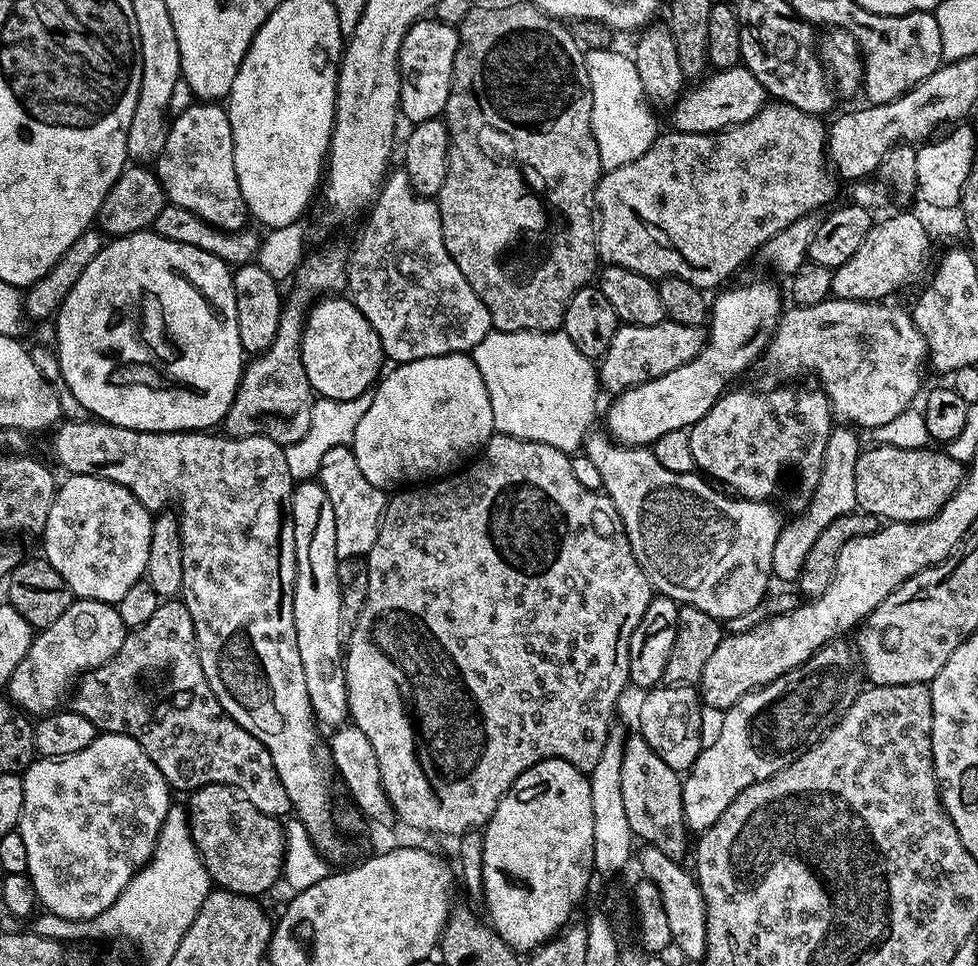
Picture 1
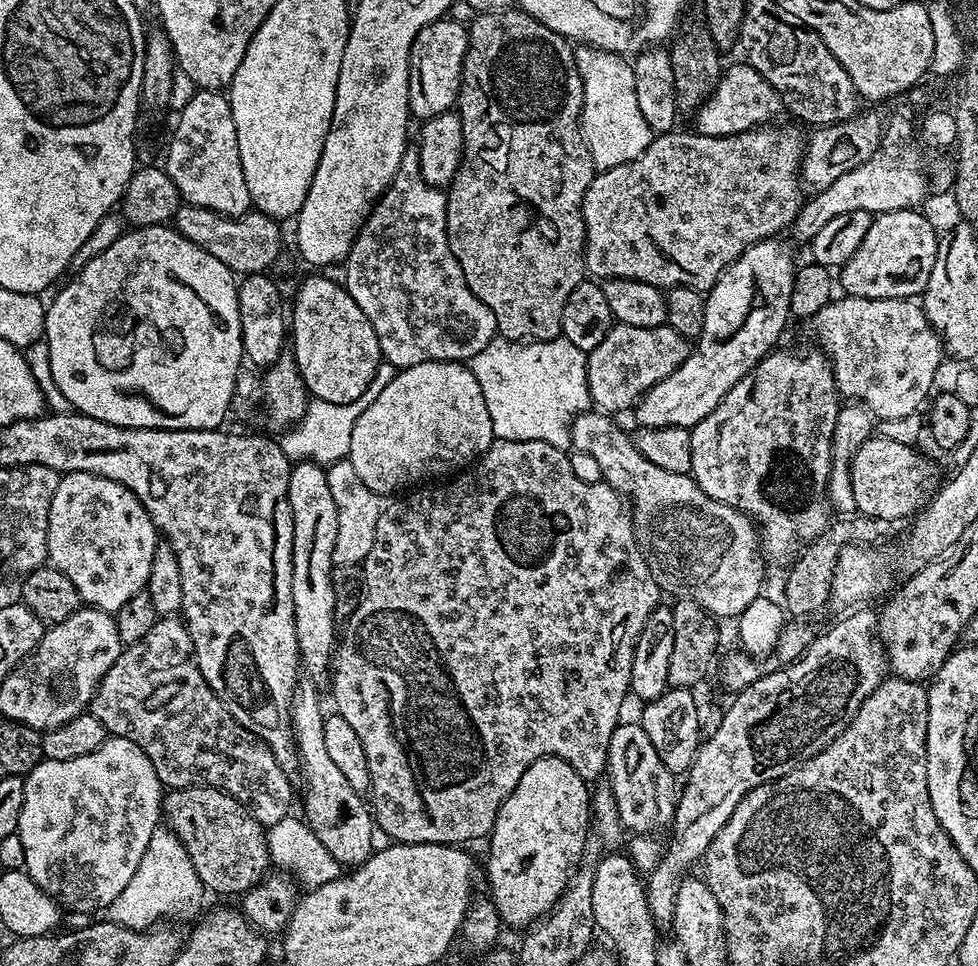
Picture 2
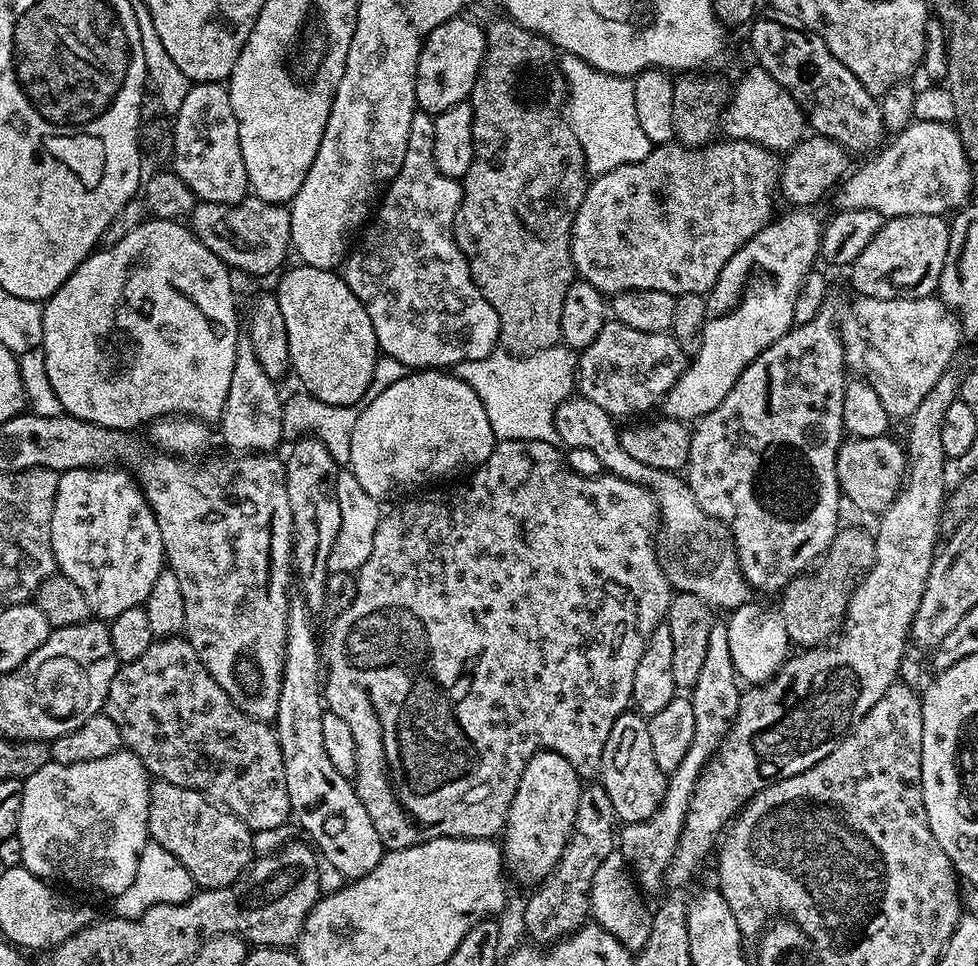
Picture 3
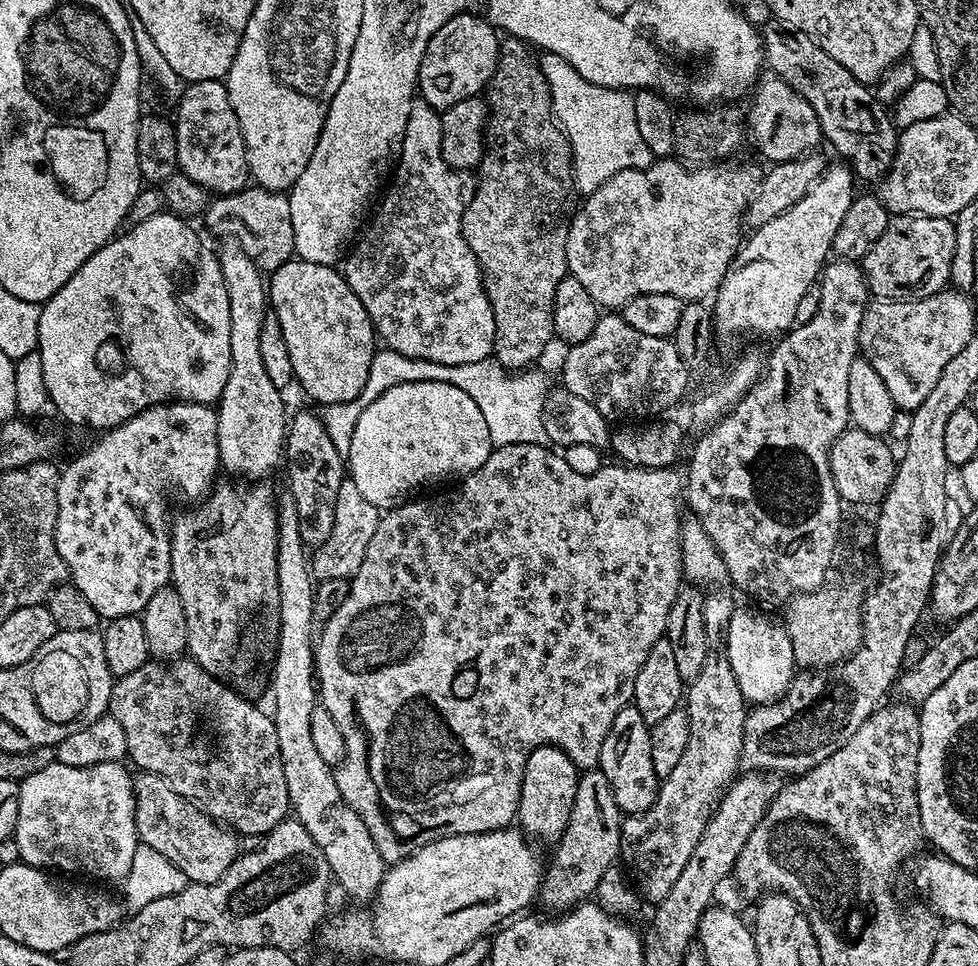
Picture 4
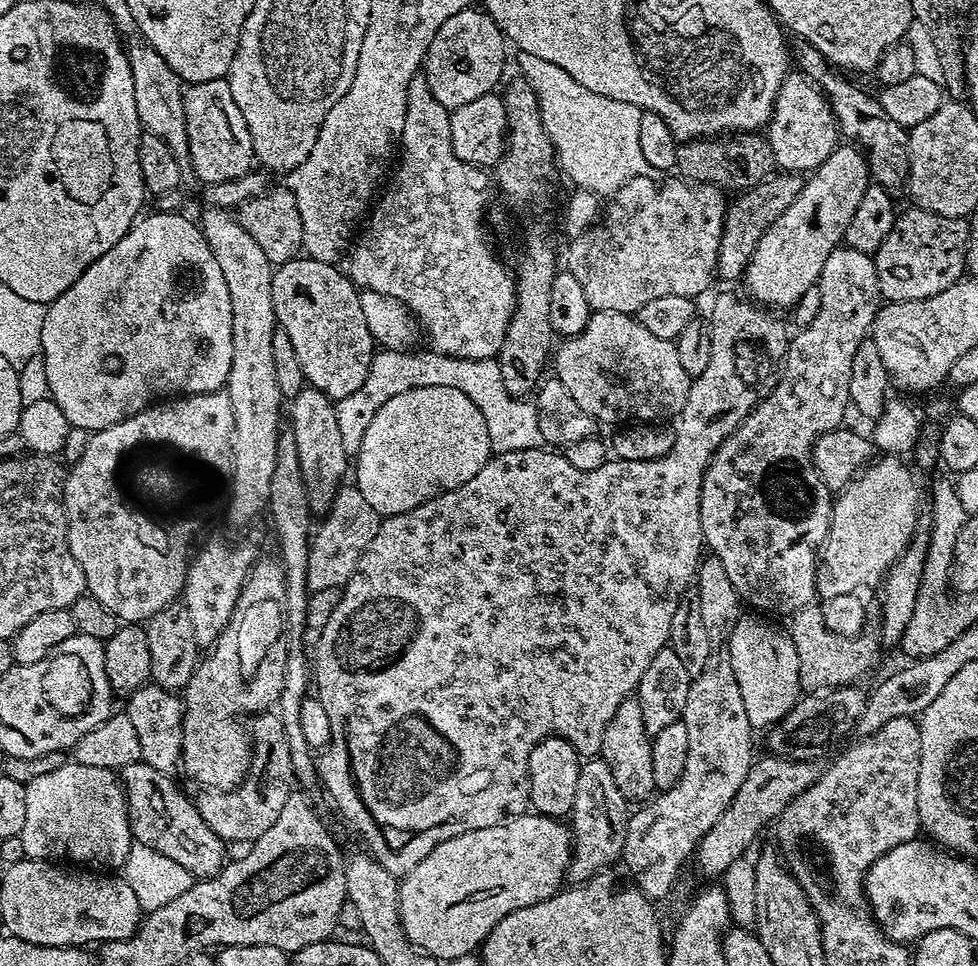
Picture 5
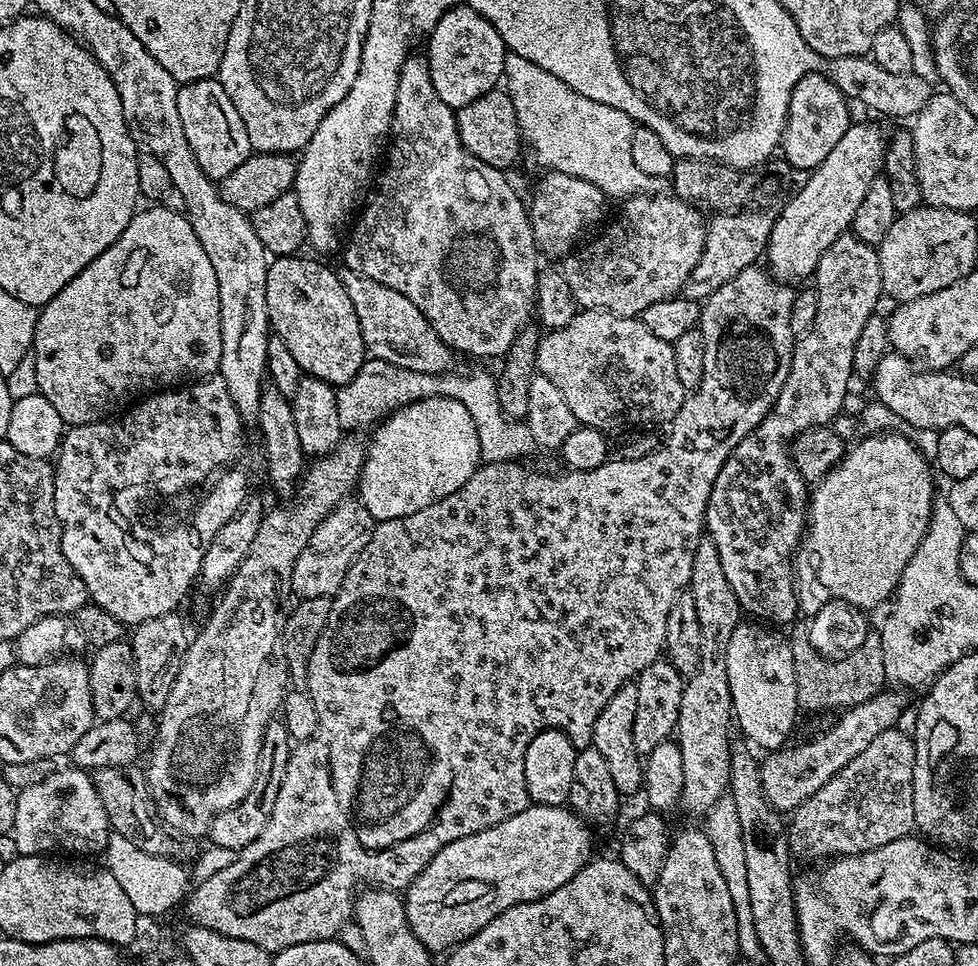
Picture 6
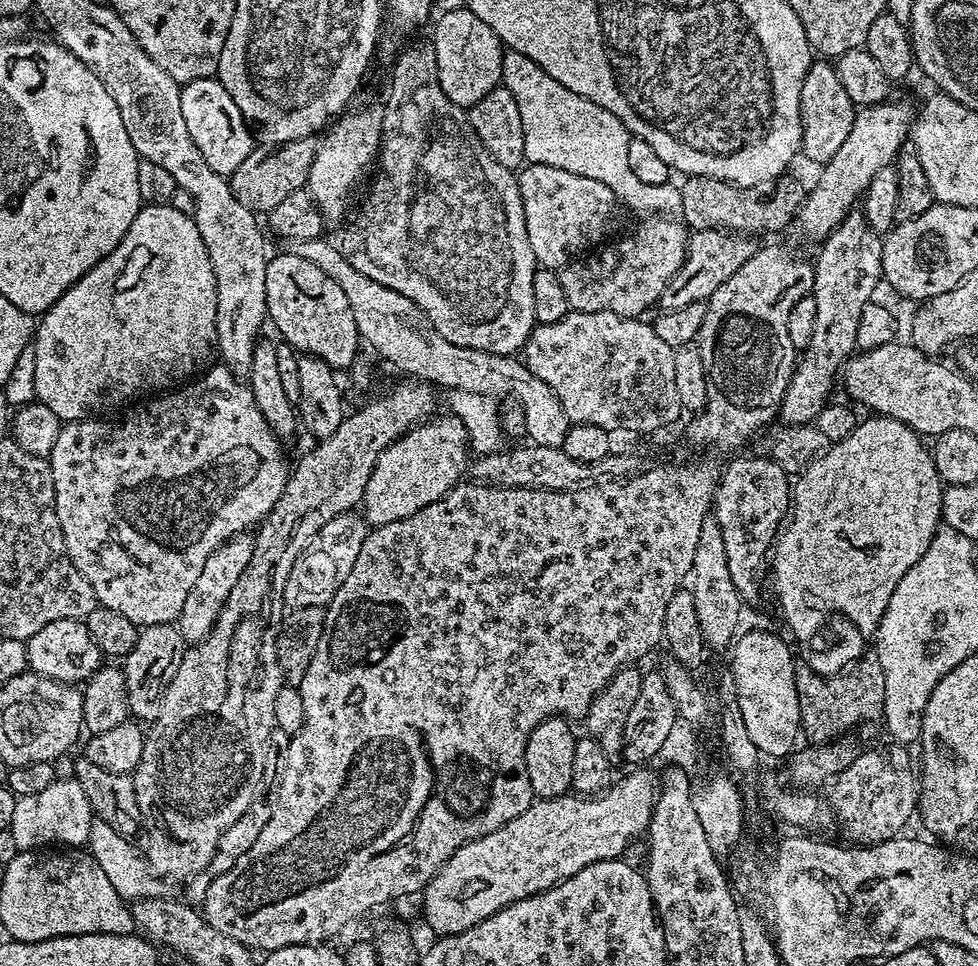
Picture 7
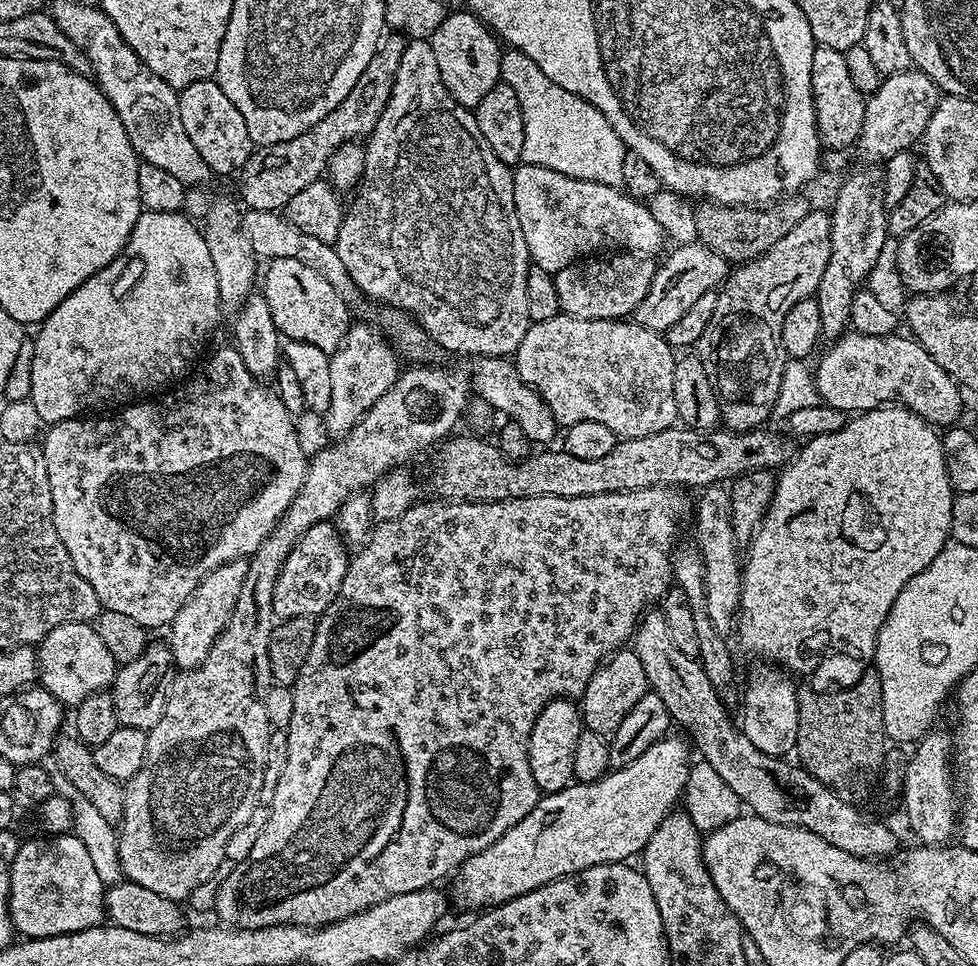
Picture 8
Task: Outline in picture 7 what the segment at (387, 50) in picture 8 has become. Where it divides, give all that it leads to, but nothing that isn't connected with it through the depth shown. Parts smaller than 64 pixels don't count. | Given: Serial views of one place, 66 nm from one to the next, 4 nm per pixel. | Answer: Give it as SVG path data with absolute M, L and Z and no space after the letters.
M316 136L298 138L294 142L286 142L275 146L256 146L238 170L227 177L232 187L234 198L246 206L246 210L257 214L273 212L287 196L294 194L294 190L304 188L308 183L310 166L316 157L318 140Z

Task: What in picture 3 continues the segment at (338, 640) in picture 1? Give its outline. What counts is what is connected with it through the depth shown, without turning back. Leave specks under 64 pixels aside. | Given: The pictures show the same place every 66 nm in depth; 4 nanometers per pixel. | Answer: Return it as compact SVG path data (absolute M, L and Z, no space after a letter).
M308 434L297 439L284 460L286 494L292 511L292 558L294 576L300 580L299 595L308 605L309 613L316 614L324 607L328 562L334 538L338 538L338 526L342 526L342 510L338 510L336 474L338 465L330 450L322 446L315 436Z

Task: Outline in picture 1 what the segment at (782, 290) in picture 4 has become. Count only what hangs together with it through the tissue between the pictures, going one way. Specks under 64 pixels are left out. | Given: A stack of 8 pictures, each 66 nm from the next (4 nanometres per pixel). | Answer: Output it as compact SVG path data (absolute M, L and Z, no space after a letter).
M748 280L737 288L727 288L717 291L716 301L711 301L712 329L707 329L704 349L695 360L662 374L662 378L627 388L613 399L606 432L617 445L652 446L664 434L691 429L716 405L731 385L728 383L765 355L782 311L779 290L768 280Z

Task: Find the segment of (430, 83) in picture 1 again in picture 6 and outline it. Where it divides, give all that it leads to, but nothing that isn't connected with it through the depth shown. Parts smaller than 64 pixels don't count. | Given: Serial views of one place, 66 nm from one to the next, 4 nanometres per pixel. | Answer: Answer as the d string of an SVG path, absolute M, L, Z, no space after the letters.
M457 6L449 9L447 13L434 26L431 36L427 37L426 55L430 66L430 82L434 82L434 90L438 90L438 98L446 102L454 110L474 102L474 98L482 98L482 94L493 91L501 83L504 75L504 58L506 49L498 30L482 18L470 7Z

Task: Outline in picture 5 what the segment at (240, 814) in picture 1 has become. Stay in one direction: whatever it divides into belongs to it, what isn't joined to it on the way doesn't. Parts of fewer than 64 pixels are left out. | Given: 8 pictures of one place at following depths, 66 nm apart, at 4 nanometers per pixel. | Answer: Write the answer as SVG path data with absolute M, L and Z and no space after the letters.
M137 762L119 769L118 776L122 781L122 791L128 809L128 825L135 843L150 846L154 850L158 850L158 854L166 854L166 858L174 858L174 862L178 862L178 866L182 866L182 870L186 870L194 878L215 876L224 867L226 863L226 857L224 857L225 841L220 840L218 834L214 834L214 830L210 830L210 826L206 826L206 822L200 817L195 803L191 799L187 800L172 785L171 779L173 777L171 775L160 772L149 764Z

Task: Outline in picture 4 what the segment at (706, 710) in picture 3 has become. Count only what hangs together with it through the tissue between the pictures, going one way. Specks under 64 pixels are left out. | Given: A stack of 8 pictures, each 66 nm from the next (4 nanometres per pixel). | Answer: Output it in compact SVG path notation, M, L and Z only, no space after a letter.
M711 594L705 595L702 619L706 622L706 636L712 636L712 656L706 656L708 664L702 662L704 676L698 674L698 678L694 678L686 688L686 711L690 730L686 750L682 750L682 758L678 758L678 766L674 766L674 770L667 772L659 781L652 805L645 812L625 815L620 825L619 859L622 864L624 860L623 867L634 881L639 895L645 901L648 899L649 905L652 906L660 904L662 898L670 894L674 882L678 882L686 862L690 862L690 854L694 854L694 846L698 846L706 830L708 819L712 817L721 796L728 791L742 768L742 738L749 709L746 707L742 690L738 686L738 678L734 678L734 670L730 666L728 635L724 633L724 624L730 624L733 608L734 604L728 600L719 600Z

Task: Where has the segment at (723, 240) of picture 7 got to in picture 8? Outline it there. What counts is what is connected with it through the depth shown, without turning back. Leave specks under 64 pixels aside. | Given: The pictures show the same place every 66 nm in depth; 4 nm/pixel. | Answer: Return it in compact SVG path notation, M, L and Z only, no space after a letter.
M699 242L681 244L671 250L673 252L665 258L664 265L661 263L657 267L650 290L634 313L635 323L661 334L667 333L668 328L694 306L694 301L702 298L702 294L716 292L730 275L729 260Z

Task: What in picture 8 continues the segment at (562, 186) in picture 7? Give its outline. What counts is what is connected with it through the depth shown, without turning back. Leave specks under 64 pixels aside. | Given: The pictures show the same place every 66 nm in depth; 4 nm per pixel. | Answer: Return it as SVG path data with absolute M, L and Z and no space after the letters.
M523 162L512 168L512 181L514 210L518 210L518 226L522 226L522 238L526 238L529 261L542 266L542 270L554 274L566 266L609 250L623 250L652 258L666 244L656 213L647 203L629 196L620 188L570 178L558 174L558 170L546 170L546 166Z

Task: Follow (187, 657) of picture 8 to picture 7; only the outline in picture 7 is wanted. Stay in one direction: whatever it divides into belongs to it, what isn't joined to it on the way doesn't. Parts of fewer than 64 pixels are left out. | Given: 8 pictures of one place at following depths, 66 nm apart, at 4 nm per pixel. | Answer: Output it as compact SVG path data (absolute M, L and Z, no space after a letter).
M251 531L240 532L226 540L210 558L206 558L206 566L202 566L202 574L198 582L194 582L194 590L186 594L186 602L182 602L182 610L178 617L178 627L189 645L199 644L210 634L218 614L222 614L222 606L226 606L226 598L230 598L230 590L242 578L242 570L250 566L250 554L254 554L255 535Z

